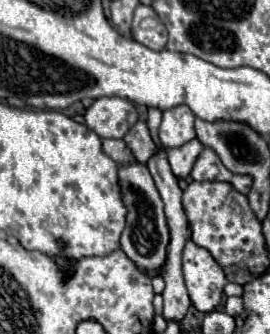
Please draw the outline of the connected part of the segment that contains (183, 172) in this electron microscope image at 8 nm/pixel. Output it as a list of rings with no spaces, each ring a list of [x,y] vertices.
[[[198,139],[188,141],[182,147],[174,147],[174,149],[166,149],[168,155],[168,163],[174,171],[176,177],[188,177],[188,173],[192,171],[192,165],[196,161],[196,157],[202,151],[202,143]]]

